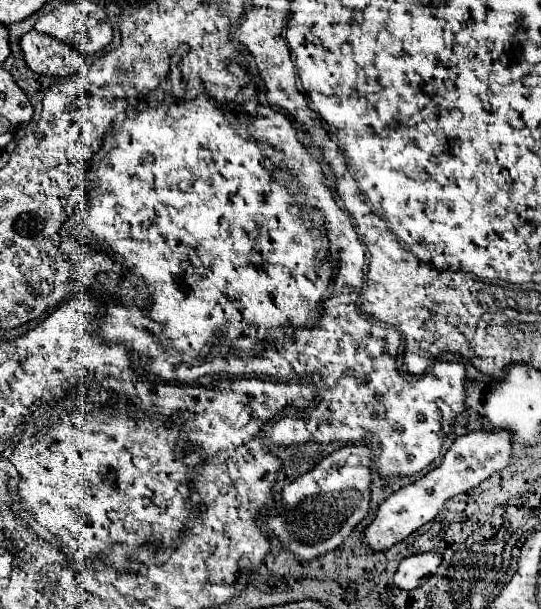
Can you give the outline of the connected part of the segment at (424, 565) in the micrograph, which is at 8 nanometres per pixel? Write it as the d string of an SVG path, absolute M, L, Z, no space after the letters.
M422 552L422 554L408 556L400 564L400 568L394 576L394 582L404 590L418 588L426 582L428 576L432 576L438 570L440 562L442 562L442 556L436 552Z

